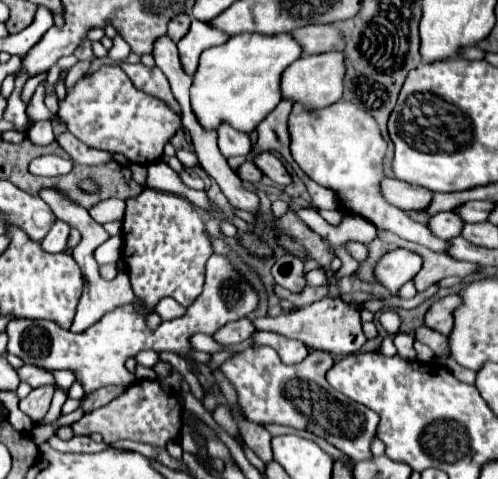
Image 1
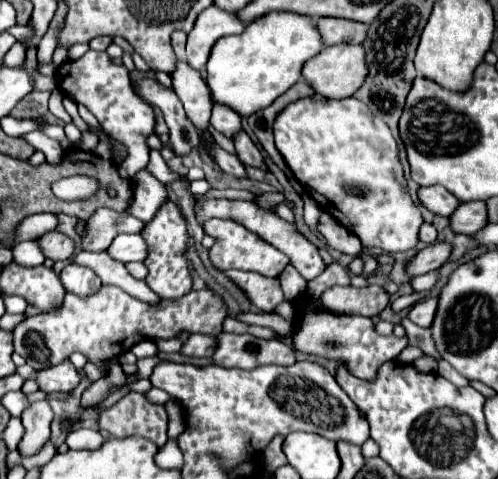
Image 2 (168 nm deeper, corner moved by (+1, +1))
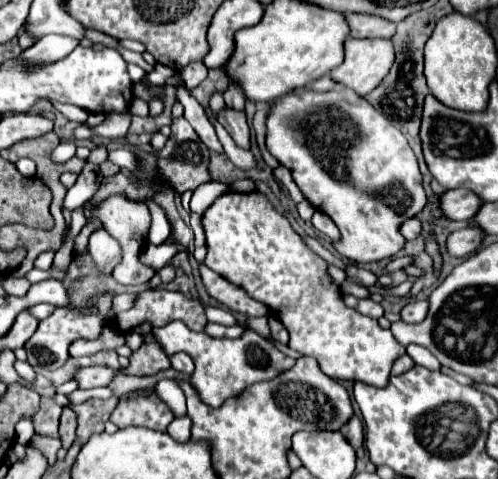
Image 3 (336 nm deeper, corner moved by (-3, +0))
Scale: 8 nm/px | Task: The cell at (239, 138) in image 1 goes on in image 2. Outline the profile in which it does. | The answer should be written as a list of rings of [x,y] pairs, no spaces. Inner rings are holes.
[[[214,105],[212,109],[212,117],[210,117],[210,125],[222,133],[228,139],[234,139],[236,133],[242,129],[240,127],[240,115],[236,115],[230,107],[226,105]]]

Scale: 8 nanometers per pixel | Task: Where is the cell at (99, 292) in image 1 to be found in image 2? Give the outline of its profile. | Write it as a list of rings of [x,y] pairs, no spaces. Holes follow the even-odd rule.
[[[60,273],[64,287],[78,297],[88,297],[88,293],[96,293],[100,289],[100,279],[96,273]]]

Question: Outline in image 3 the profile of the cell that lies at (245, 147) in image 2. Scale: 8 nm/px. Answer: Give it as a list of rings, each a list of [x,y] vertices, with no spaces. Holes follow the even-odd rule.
[[[222,108],[218,112],[218,122],[224,124],[224,128],[228,130],[228,134],[234,138],[234,142],[240,148],[244,148],[244,150],[250,148],[250,128],[246,124],[246,114],[244,112]]]

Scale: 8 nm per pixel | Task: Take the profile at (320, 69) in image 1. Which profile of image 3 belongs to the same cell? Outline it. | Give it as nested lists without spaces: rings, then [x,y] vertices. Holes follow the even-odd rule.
[[[348,38],[346,40],[346,60],[330,76],[352,88],[356,94],[366,96],[372,92],[388,74],[394,62],[392,40],[380,38]]]

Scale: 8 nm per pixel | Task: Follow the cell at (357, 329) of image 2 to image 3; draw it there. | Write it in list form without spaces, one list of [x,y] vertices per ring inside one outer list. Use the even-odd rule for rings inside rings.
[[[227,192],[204,212],[202,225],[208,248],[204,264],[266,304],[288,330],[292,350],[314,356],[322,372],[334,380],[360,380],[372,386],[388,382],[392,362],[404,356],[406,348],[390,330],[380,328],[378,320],[344,304],[340,286],[328,274],[328,264],[306,246],[288,218],[276,212],[262,192]]]

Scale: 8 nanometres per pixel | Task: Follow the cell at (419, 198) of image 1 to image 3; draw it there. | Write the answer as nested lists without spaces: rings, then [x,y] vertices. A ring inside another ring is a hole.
[[[464,188],[448,190],[440,198],[440,208],[442,208],[444,216],[448,216],[450,220],[470,222],[476,216],[476,212],[480,210],[480,206],[482,206],[482,200],[476,198],[476,194],[472,194],[472,190],[464,190]]]

